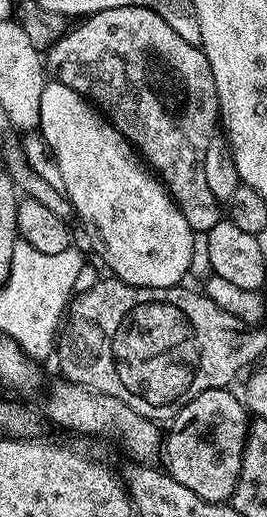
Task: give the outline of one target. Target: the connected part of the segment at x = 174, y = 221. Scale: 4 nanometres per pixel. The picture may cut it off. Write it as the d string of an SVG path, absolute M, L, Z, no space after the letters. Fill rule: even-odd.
M55 79L45 80L42 87L39 136L44 138L60 172L59 184L70 199L75 216L84 224L84 233L96 253L108 264L117 281L138 287L176 287L192 265L197 238L190 223L173 203L163 184L145 166L132 144L112 126L111 121L93 107L78 91Z

